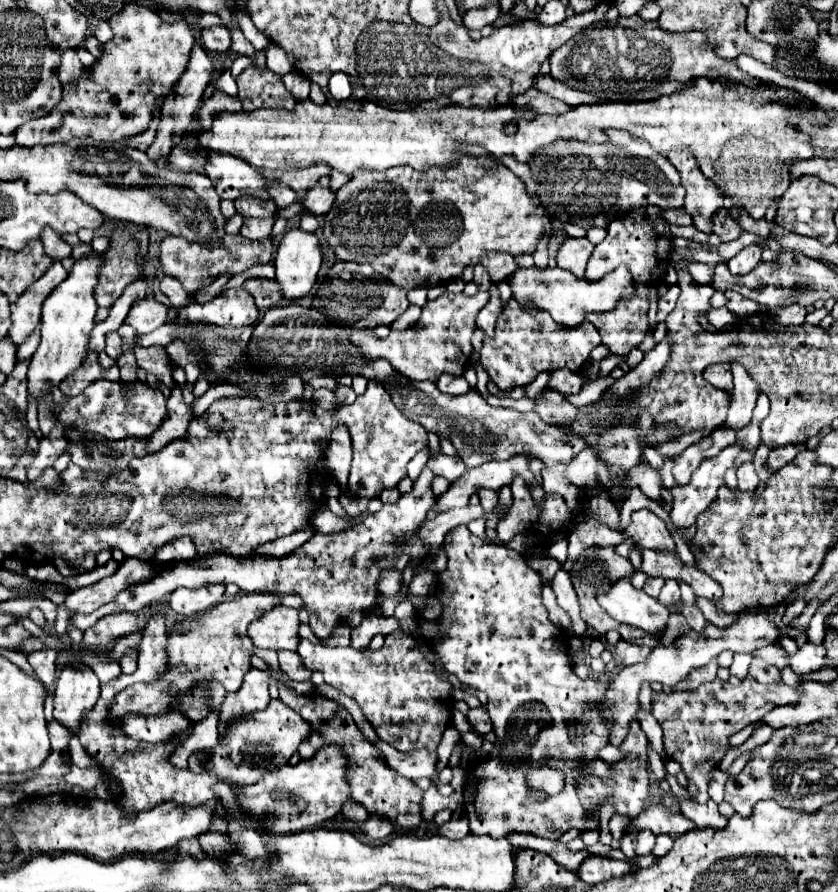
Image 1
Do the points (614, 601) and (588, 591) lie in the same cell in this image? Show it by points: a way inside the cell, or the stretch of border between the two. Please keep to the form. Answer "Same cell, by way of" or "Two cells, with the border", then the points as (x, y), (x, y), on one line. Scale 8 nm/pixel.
Two cells, with the border (629, 580), (621, 580), (614, 583), (607, 594), (599, 594), (599, 598), (597, 598), (598, 603), (619, 624), (634, 626), (648, 635)

